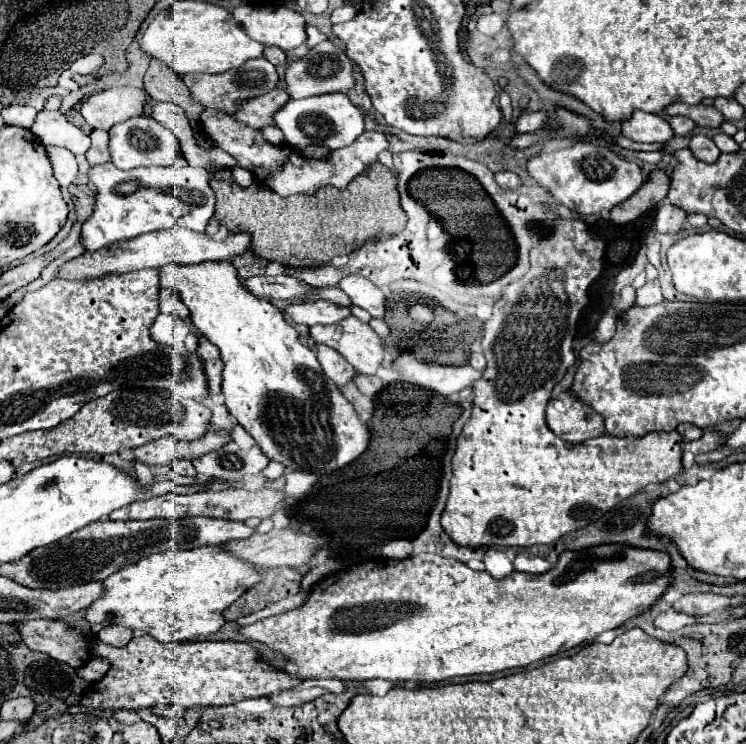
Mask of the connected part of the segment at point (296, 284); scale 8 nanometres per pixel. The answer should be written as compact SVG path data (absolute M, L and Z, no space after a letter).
M253 276L243 282L245 290L249 290L257 298L265 300L297 300L303 294L311 294L315 288L291 278L291 276Z

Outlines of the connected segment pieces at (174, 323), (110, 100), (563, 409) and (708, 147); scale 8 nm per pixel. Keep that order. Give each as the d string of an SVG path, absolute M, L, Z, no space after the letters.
M159 314L155 324L151 326L151 338L159 344L167 344L173 348L183 346L187 334L189 334L189 328L185 320L173 318L173 314Z
M131 86L109 88L89 96L81 104L81 114L91 128L109 130L117 122L123 122L131 116L141 116L145 98L147 98L145 90L139 88Z
M567 390L547 404L547 426L565 442L585 442L605 434L601 414L591 410L591 406L585 406Z
M695 134L691 138L691 144L689 144L689 150L695 154L695 158L703 160L703 162L715 162L717 156L721 154L715 146L715 142L709 138L709 136L703 136L703 134Z

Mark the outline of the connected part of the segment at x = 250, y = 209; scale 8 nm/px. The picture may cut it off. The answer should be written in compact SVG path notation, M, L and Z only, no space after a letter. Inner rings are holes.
M381 162L353 178L345 190L325 186L317 194L295 194L289 198L281 198L263 184L241 188L233 180L231 168L207 166L207 170L213 170L209 186L217 198L217 222L227 226L229 232L251 232L253 252L283 266L309 268L327 264L333 256L345 256L385 234L397 234L407 224L397 190L397 174ZM309 258L315 258L315 264Z

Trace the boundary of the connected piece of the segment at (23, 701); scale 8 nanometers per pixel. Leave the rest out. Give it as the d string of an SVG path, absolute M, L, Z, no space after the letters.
M11 698L1 706L1 718L3 720L29 722L33 712L35 712L35 702L31 698Z

